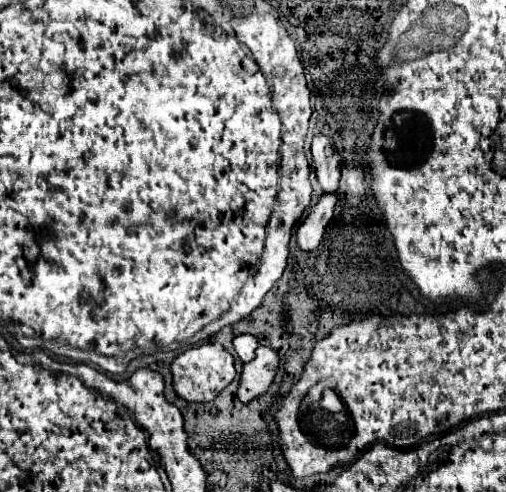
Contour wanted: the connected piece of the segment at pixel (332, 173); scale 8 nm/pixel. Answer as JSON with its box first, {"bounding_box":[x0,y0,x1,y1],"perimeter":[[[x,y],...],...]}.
{"bounding_box":[312,134,340,192],"perimeter":[[[322,134],[312,138],[312,162],[316,170],[316,178],[320,188],[328,192],[336,192],[340,180],[340,154],[330,146],[330,140]]]}

